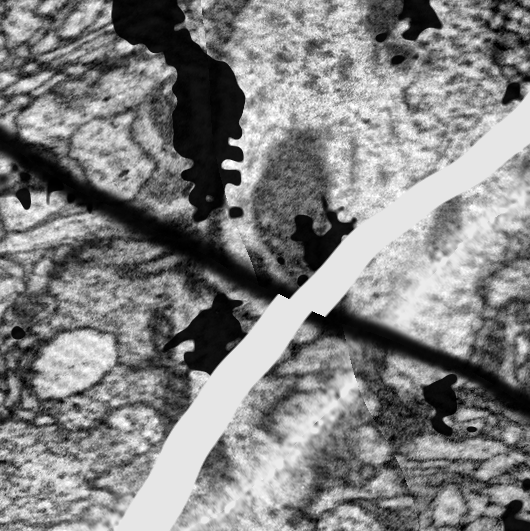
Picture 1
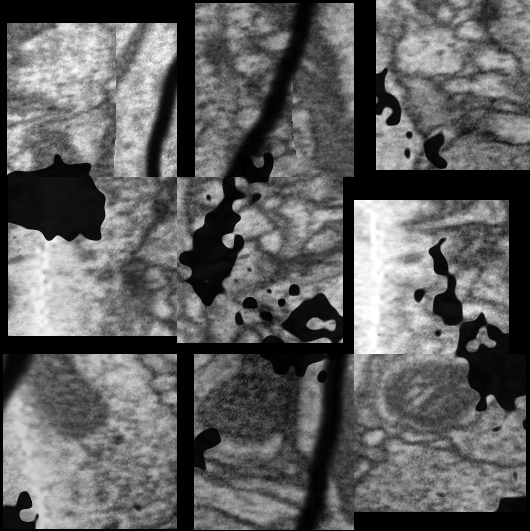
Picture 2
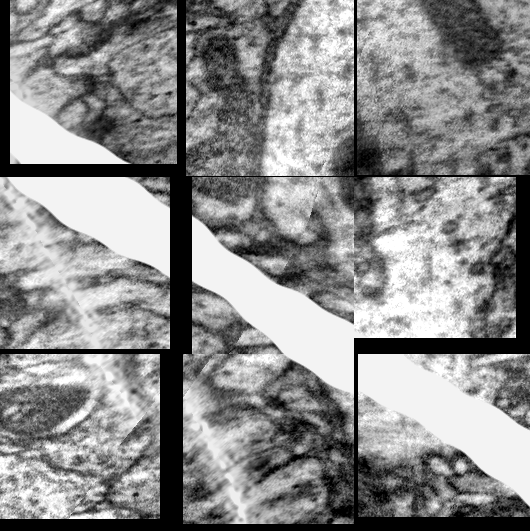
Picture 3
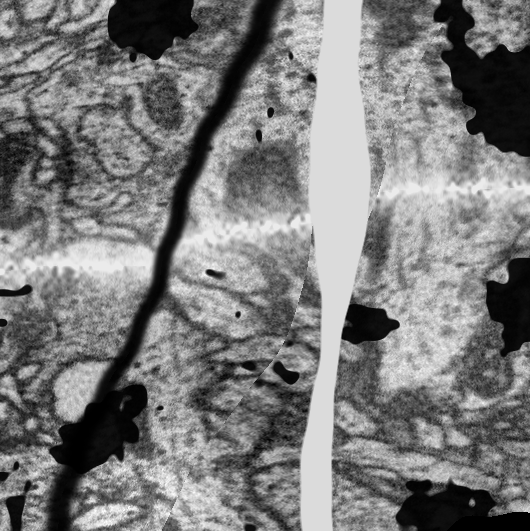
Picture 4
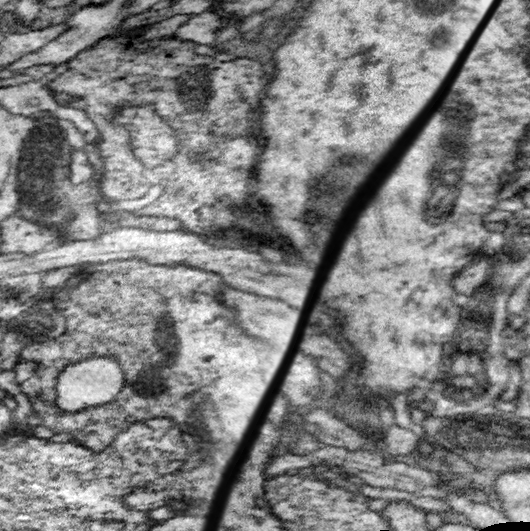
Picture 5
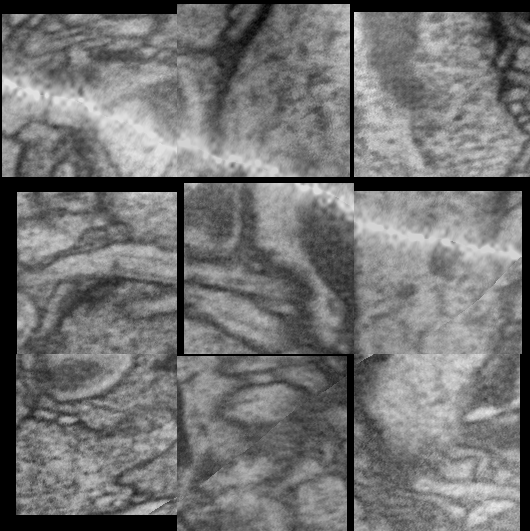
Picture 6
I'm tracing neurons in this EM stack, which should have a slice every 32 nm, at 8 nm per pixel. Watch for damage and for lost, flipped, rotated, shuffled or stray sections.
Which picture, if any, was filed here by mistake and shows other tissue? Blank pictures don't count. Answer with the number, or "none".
none

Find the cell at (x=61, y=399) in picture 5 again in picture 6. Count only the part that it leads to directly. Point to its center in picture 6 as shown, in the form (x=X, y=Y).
(x=109, y=356)

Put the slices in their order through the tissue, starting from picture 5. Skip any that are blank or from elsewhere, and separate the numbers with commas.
5, 4, 1, 6, 3, 2

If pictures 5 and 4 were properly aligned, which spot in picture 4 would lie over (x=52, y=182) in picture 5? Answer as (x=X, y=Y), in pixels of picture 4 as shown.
(x=17, y=188)

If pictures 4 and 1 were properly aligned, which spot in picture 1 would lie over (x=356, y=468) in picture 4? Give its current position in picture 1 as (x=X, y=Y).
(x=378, y=503)

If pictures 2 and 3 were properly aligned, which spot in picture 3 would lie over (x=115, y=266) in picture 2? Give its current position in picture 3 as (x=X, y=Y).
(x=486, y=256)

